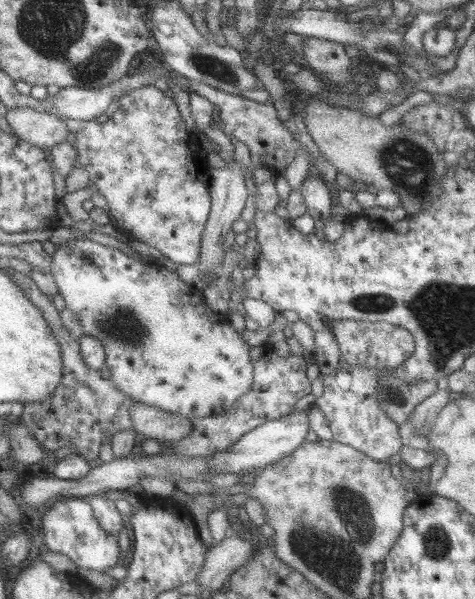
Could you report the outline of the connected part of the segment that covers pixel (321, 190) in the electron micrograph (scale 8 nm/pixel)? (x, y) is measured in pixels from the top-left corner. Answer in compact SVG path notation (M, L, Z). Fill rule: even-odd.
M306 174L299 192L307 207L307 214L314 221L326 220L330 216L330 186L323 179Z

